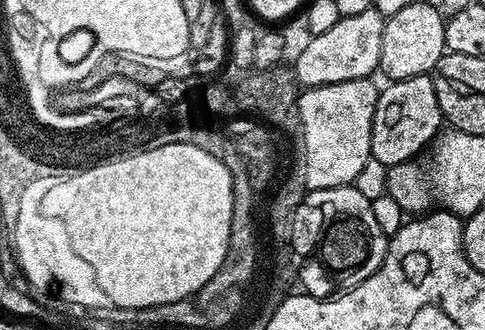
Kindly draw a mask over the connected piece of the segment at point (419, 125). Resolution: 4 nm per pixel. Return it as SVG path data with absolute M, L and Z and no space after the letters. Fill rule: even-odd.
M427 75L394 80L385 85L380 88L380 97L374 106L374 122L370 130L371 159L387 166L415 161L421 155L419 152L425 147L424 152L441 131L442 117L434 82L431 75Z

